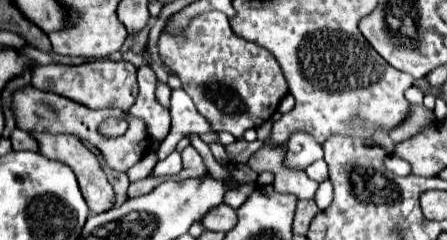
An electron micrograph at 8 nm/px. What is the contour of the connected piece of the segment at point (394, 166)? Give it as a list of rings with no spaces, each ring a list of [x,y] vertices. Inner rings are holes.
[[[388,156],[388,158],[384,158],[384,166],[386,166],[390,172],[398,174],[398,176],[408,176],[408,174],[410,174],[410,164],[404,162],[404,160],[398,158],[398,156]]]

